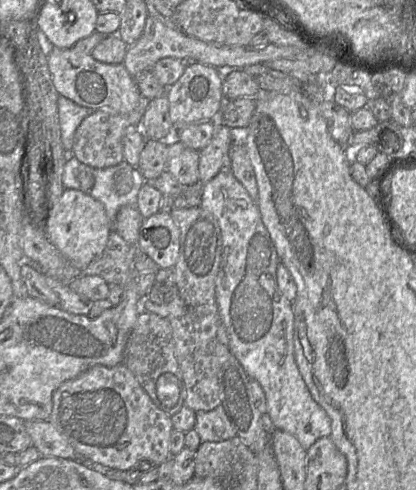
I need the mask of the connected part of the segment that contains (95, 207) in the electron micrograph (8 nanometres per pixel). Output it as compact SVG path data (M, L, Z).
M65 189L57 202L48 205L48 210L41 219L49 241L79 269L85 268L102 254L111 231L103 204L75 189Z

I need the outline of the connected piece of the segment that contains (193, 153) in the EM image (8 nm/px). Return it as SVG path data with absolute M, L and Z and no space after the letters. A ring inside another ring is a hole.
M179 140L168 145L166 171L181 184L190 186L199 181L199 151L187 147Z

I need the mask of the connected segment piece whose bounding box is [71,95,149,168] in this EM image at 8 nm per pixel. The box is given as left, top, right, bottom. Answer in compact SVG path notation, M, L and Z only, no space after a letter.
M141 95L140 105L128 114L107 113L95 110L80 123L75 131L71 155L76 157L82 164L92 168L107 168L124 161L123 138L130 126L139 126L145 113L149 100Z

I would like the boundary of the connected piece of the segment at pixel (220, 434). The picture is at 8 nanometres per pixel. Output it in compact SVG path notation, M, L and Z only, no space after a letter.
M221 404L213 410L195 411L193 429L198 432L201 442L223 441L237 436Z

